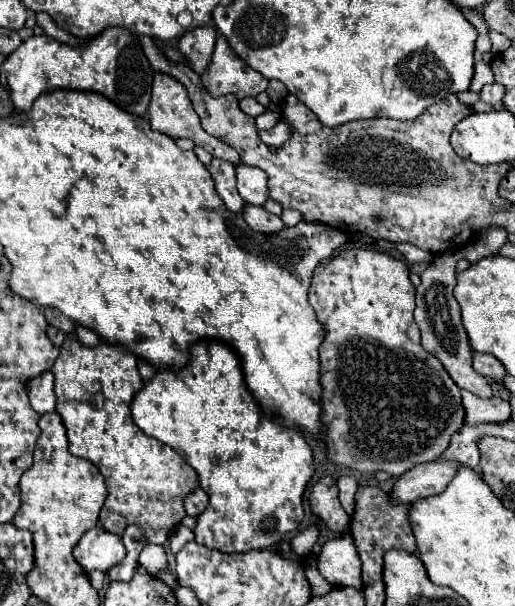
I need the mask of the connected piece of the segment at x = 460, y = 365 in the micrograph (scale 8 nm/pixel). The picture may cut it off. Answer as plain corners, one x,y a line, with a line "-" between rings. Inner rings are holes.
446,252
434,258
434,262
422,272
422,284
416,288
416,310
414,318
422,332
422,346
430,354
434,354
452,380
458,384
458,388
464,388
480,398
492,398
492,386
484,376
480,376
472,366
472,348
466,334
466,328
460,318
460,306
452,294
456,286
456,262
462,258
460,252

